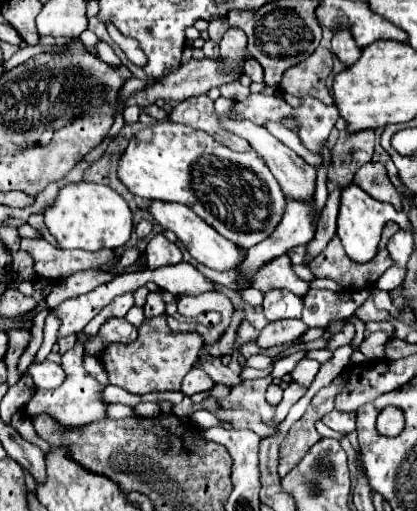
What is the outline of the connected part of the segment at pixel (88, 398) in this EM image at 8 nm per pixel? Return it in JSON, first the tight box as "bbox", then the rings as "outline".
{"bbox":[24,341,106,427],"outline":[[[78,341],[76,347],[66,351],[64,357],[62,357],[62,365],[64,365],[64,371],[66,371],[68,379],[52,391],[40,391],[38,389],[36,395],[26,403],[24,413],[28,411],[28,417],[40,415],[40,413],[50,413],[60,425],[66,425],[66,427],[80,427],[80,425],[86,425],[86,423],[92,423],[92,421],[98,421],[98,419],[106,417],[104,401],[100,397],[102,385],[84,371],[82,357],[84,357],[84,347]]]}

